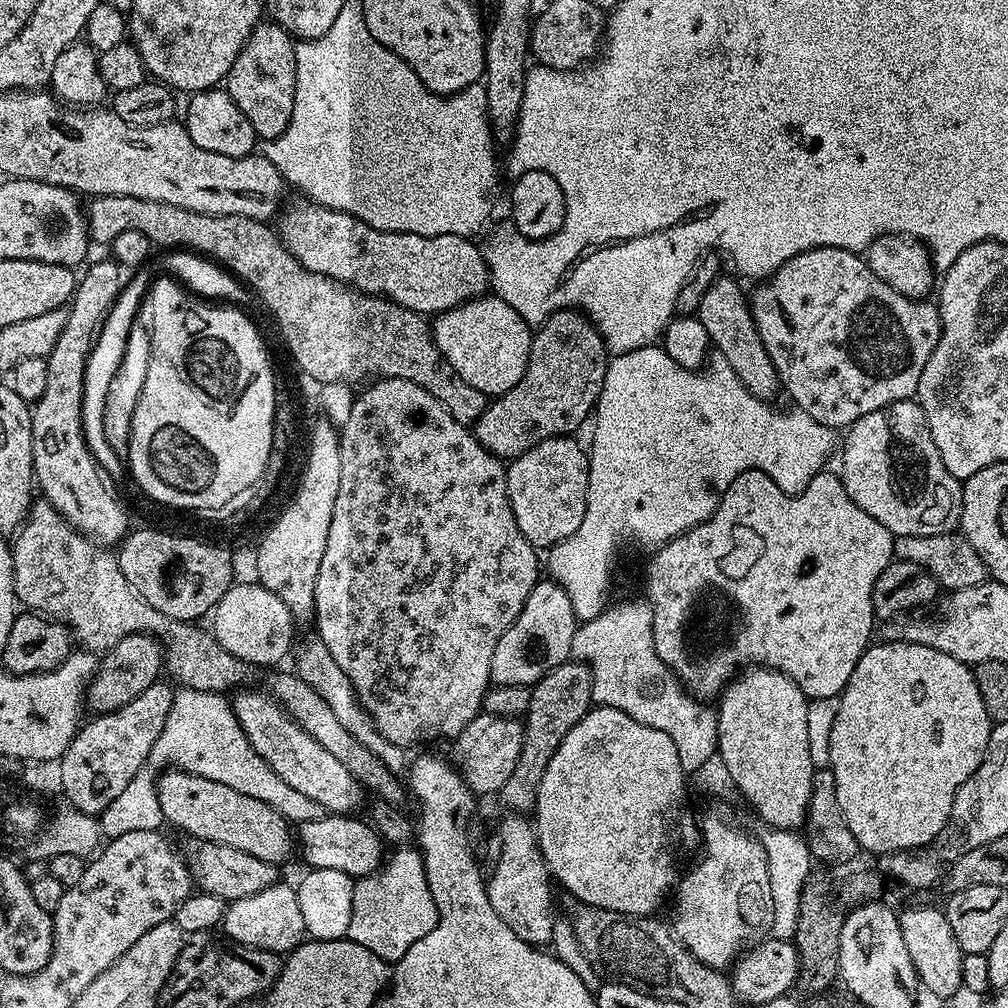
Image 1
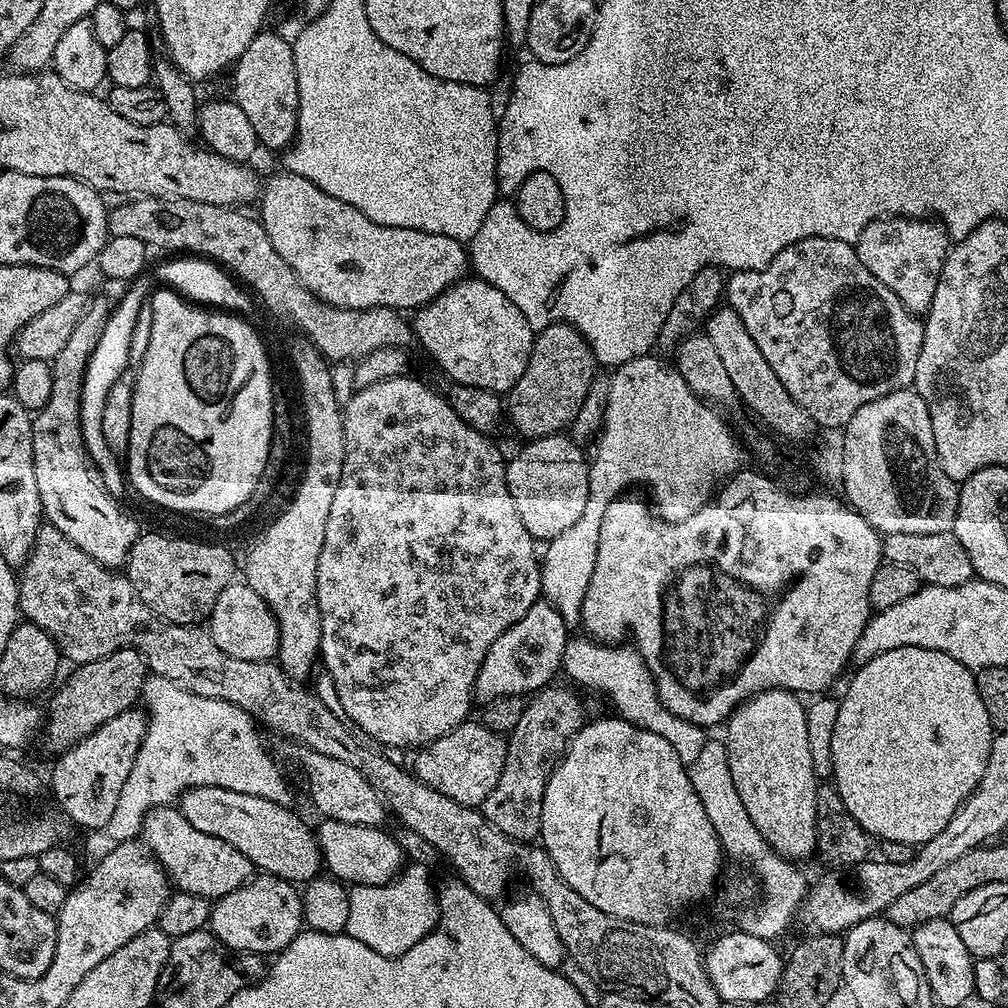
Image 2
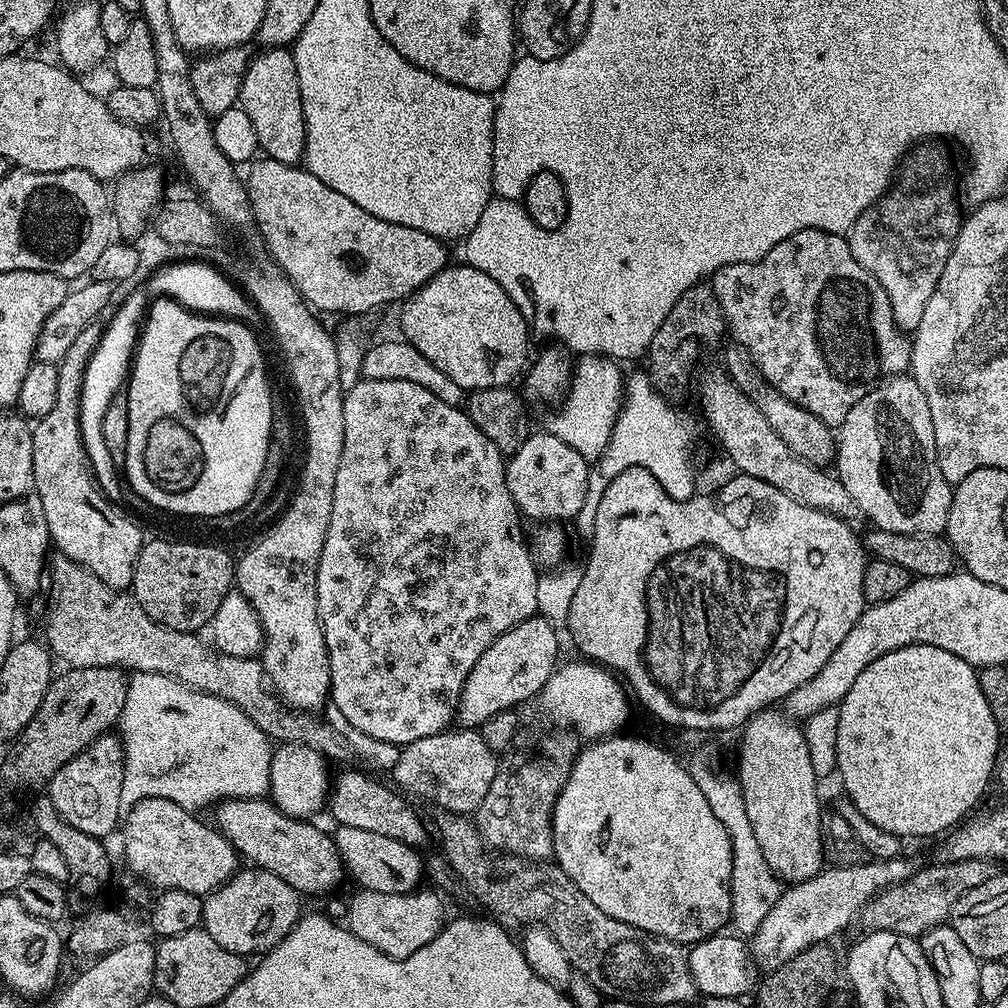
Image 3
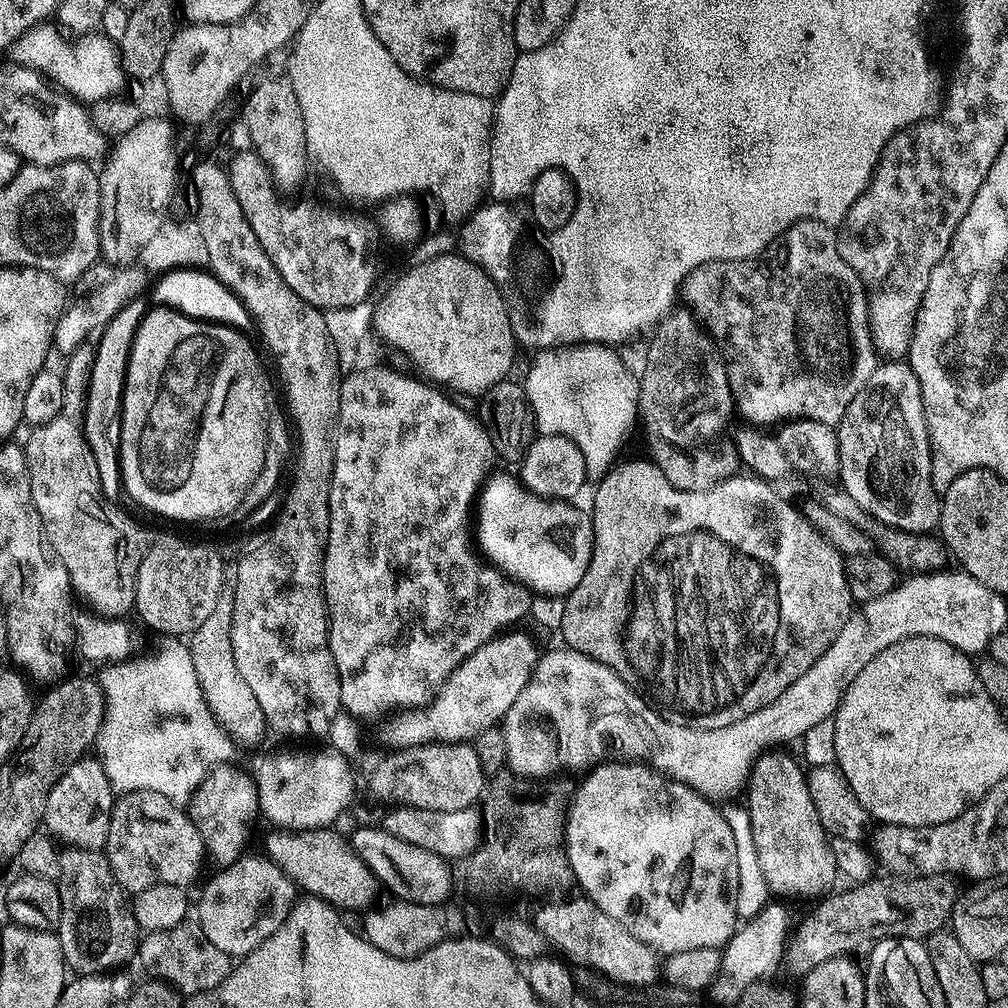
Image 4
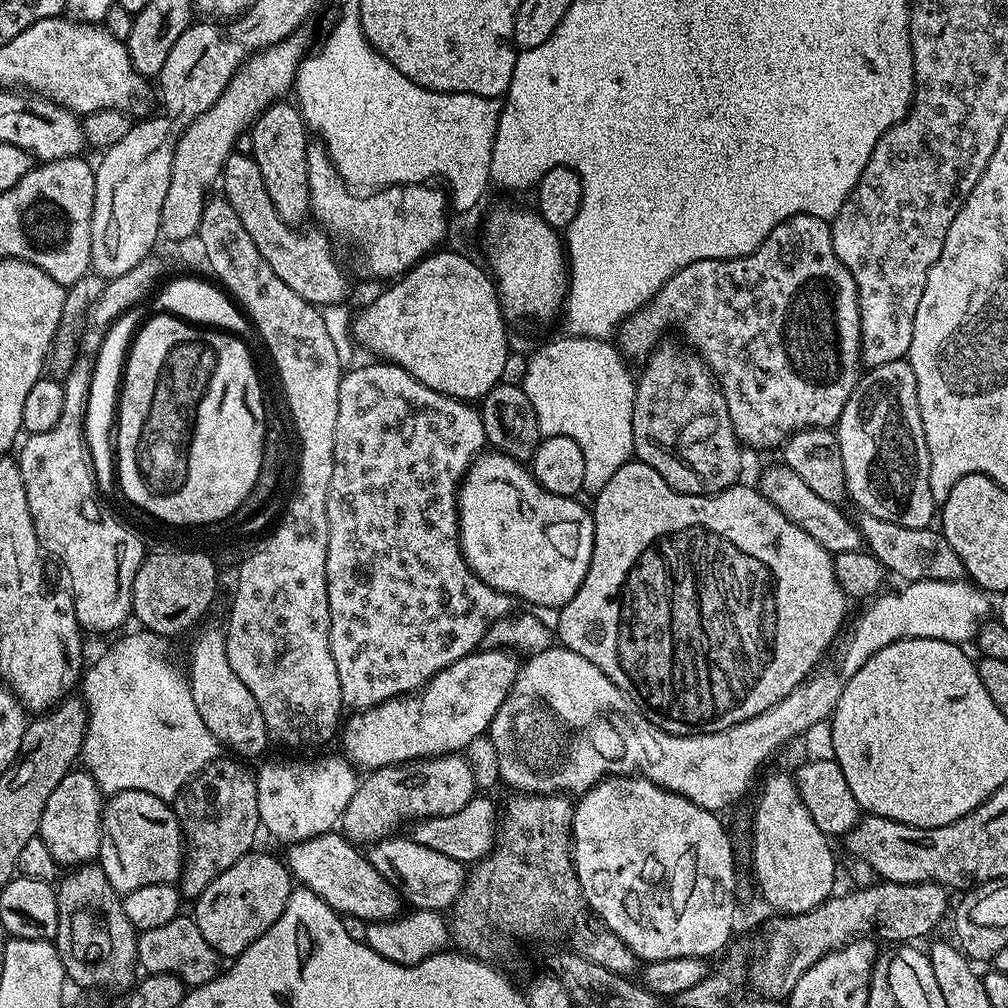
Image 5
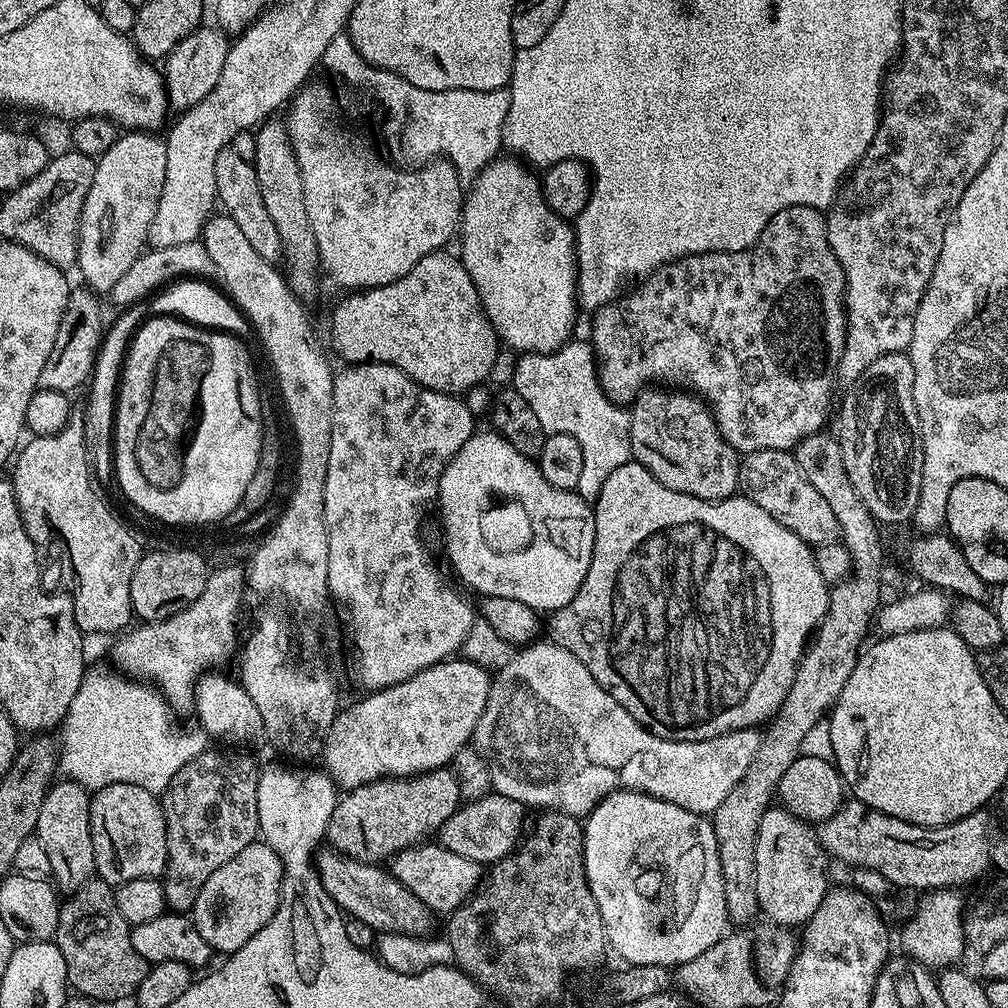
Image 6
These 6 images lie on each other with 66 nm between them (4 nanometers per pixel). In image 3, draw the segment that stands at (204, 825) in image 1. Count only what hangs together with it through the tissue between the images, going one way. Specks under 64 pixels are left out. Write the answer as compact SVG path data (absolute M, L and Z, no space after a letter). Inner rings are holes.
M224 798L215 805L215 808L214 827L216 831L221 832L236 847L237 853L243 859L244 856L248 859L247 863L249 865L265 868L270 874L278 874L278 878L282 878L282 882L286 882L293 890L305 897L316 896L319 892L328 892L331 888L339 886L340 879L345 879L344 863L340 861L335 839L329 833L327 836L318 825L312 824L316 822L287 816L268 798L257 798L255 800Z

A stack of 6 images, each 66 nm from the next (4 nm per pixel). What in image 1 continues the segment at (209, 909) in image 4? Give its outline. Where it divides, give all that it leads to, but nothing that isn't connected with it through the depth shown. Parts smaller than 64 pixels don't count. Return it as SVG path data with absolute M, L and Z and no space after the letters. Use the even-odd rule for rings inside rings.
M277 882L266 890L258 890L258 894L250 894L250 898L231 901L224 910L223 935L235 944L277 954L290 954L298 945L305 943L306 933L297 889L284 883Z

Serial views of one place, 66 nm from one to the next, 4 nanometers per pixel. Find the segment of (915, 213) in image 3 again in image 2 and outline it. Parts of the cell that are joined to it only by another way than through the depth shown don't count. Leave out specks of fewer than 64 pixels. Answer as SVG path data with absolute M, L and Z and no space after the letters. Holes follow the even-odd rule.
M893 216L870 222L866 230L856 240L854 245L858 258L882 286L887 286L894 294L898 294L898 302L906 306L913 314L927 313L934 298L934 290L938 290L940 275L944 269L944 259L948 257L950 237L943 224L936 218L909 218L907 216Z

